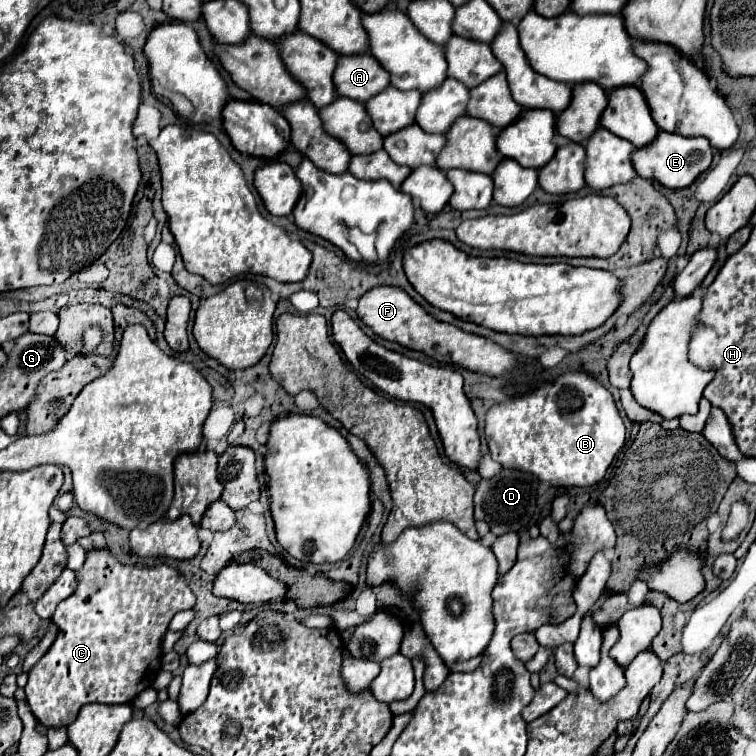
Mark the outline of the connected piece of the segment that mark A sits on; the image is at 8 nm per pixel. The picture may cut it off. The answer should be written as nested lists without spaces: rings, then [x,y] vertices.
[[[349,55],[339,59],[339,71],[335,71],[335,87],[339,87],[339,95],[369,101],[389,87],[391,75],[381,67],[381,63],[373,55]]]

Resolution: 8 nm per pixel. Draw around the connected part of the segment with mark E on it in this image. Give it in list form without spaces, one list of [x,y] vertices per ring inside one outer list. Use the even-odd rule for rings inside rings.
[[[665,133],[659,135],[659,143],[655,143],[655,147],[647,149],[647,151],[639,151],[635,149],[635,171],[637,175],[651,179],[651,181],[659,181],[663,187],[671,189],[671,191],[679,191],[689,187],[701,173],[705,173],[713,161],[713,147],[707,143],[707,139],[699,137],[699,139],[687,139],[683,135],[671,135]]]

